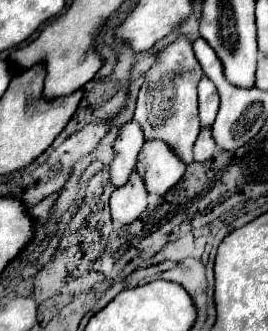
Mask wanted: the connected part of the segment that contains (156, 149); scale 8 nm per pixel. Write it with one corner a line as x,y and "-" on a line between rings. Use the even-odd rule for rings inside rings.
146,142
136,166
136,172
144,180
146,192
156,196
164,196
174,184
178,184
184,170
184,162
180,162
180,158
176,158
164,142

